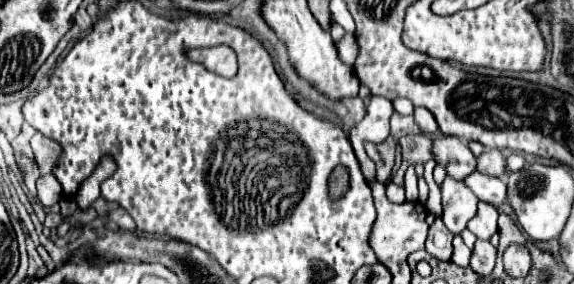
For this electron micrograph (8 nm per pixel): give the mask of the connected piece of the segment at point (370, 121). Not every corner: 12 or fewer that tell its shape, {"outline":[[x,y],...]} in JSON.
{"outline":[[372,97],[366,117],[348,131],[366,181],[376,169],[364,151],[368,139],[388,137],[392,103]]}

